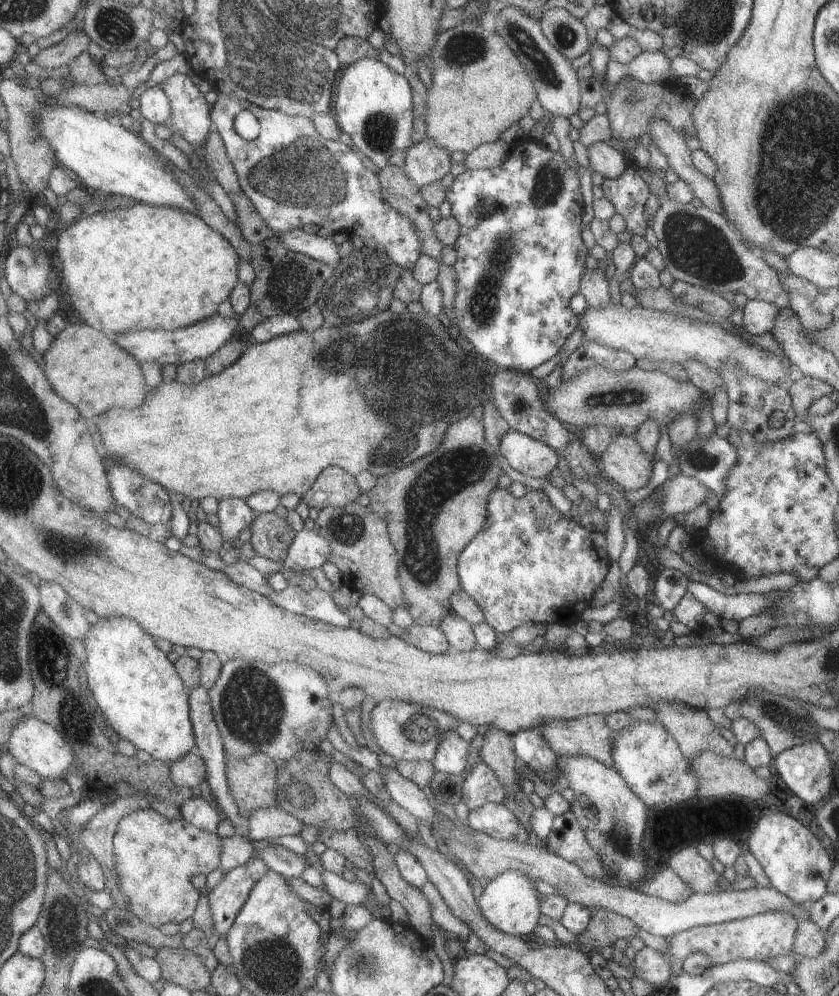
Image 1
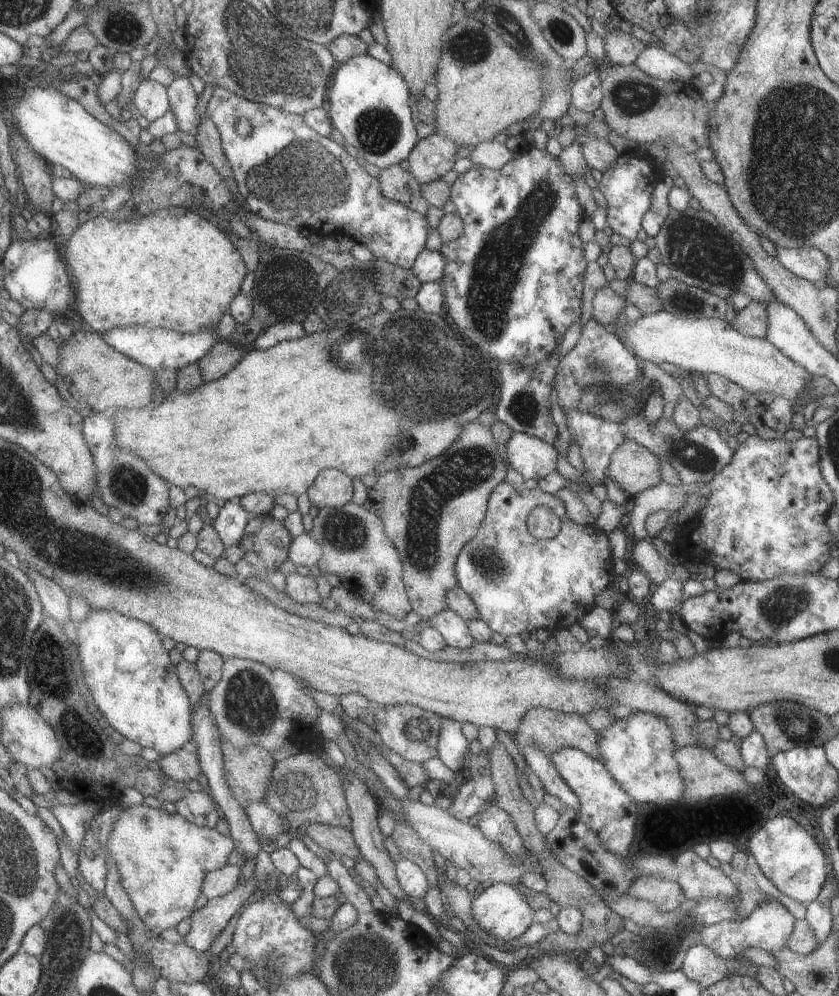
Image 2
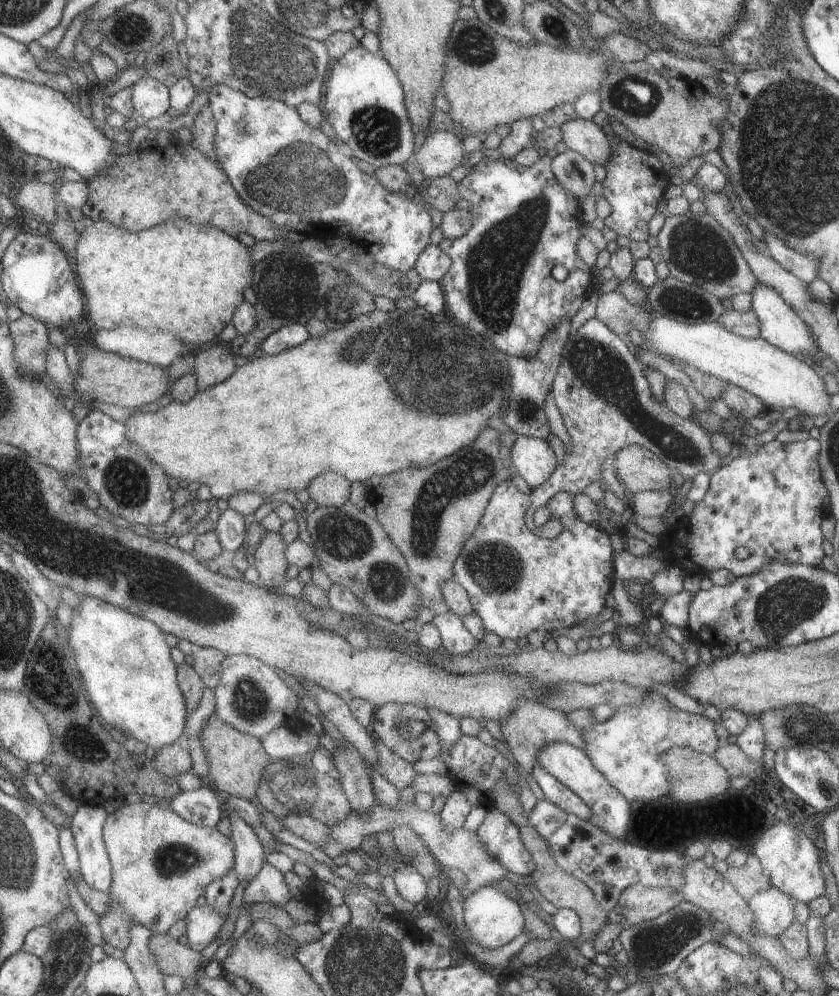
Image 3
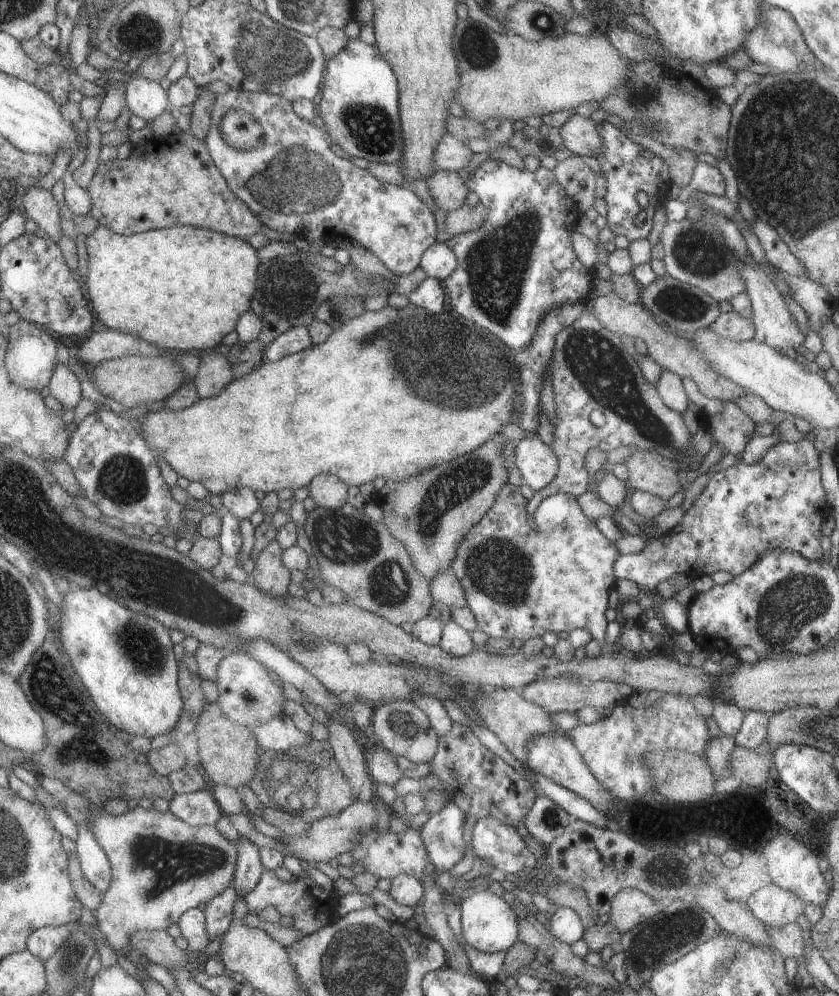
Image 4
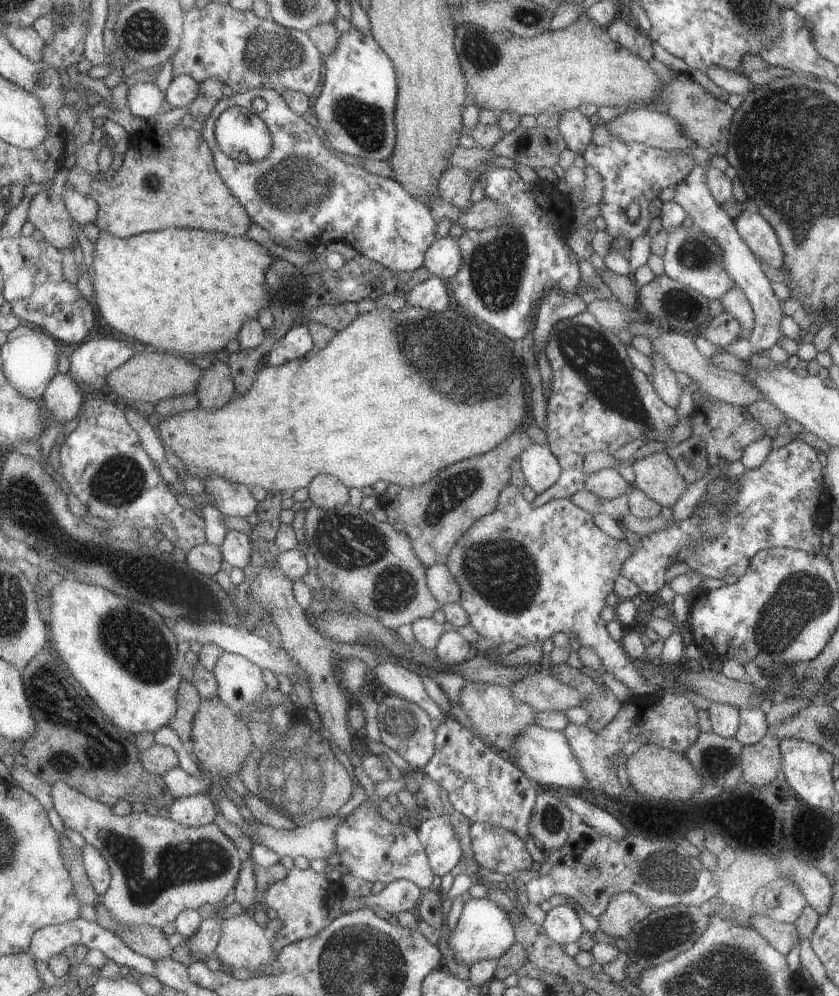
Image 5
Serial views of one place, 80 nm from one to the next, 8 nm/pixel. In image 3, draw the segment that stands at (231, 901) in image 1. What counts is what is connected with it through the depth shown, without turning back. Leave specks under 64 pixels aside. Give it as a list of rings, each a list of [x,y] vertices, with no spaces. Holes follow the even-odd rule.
[[[207,904],[204,907],[193,907],[187,913],[185,921],[185,936],[189,940],[189,947],[195,952],[203,950],[211,941],[224,920],[220,914],[216,914]]]

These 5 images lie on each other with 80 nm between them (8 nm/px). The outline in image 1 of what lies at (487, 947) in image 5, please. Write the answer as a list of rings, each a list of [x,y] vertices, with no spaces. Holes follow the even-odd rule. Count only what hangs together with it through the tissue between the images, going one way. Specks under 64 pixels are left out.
[[[505,871],[488,882],[483,882],[476,892],[476,905],[483,918],[499,932],[530,938],[540,914],[537,891],[531,888],[533,880],[517,871]]]

